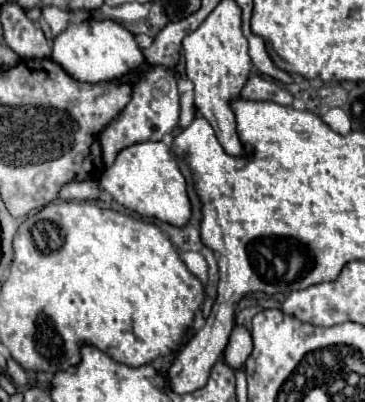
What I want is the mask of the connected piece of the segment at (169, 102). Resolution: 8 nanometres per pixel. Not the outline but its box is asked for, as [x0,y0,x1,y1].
[99,66,179,168]

